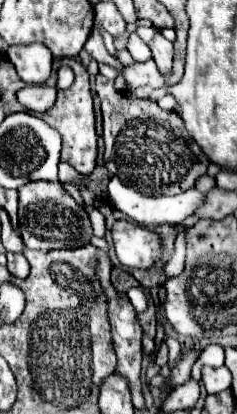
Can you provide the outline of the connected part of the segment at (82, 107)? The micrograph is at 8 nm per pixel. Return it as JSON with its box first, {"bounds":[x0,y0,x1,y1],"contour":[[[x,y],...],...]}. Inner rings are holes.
{"bounds":[35,59,97,175],"contour":[[[55,59],[53,61],[53,73],[47,81],[47,85],[55,85],[57,81],[57,69],[61,65],[69,65],[75,73],[75,83],[65,89],[65,91],[57,91],[57,101],[55,105],[45,111],[45,113],[35,113],[35,117],[43,119],[45,123],[49,123],[51,127],[55,127],[61,133],[63,139],[63,149],[61,149],[61,161],[69,163],[77,173],[81,175],[89,175],[95,169],[95,159],[97,159],[97,133],[95,133],[95,113],[93,113],[93,97],[89,91],[89,73],[87,67],[83,63],[79,63],[77,59]]]}

